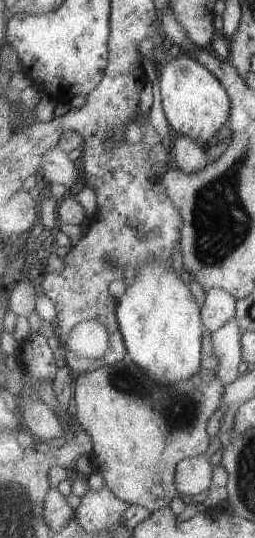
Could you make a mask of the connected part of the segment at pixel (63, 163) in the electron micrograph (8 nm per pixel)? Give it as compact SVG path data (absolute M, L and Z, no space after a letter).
M58 144L42 155L42 167L45 169L45 180L52 185L63 184L68 188L79 181L79 173L83 172Z

